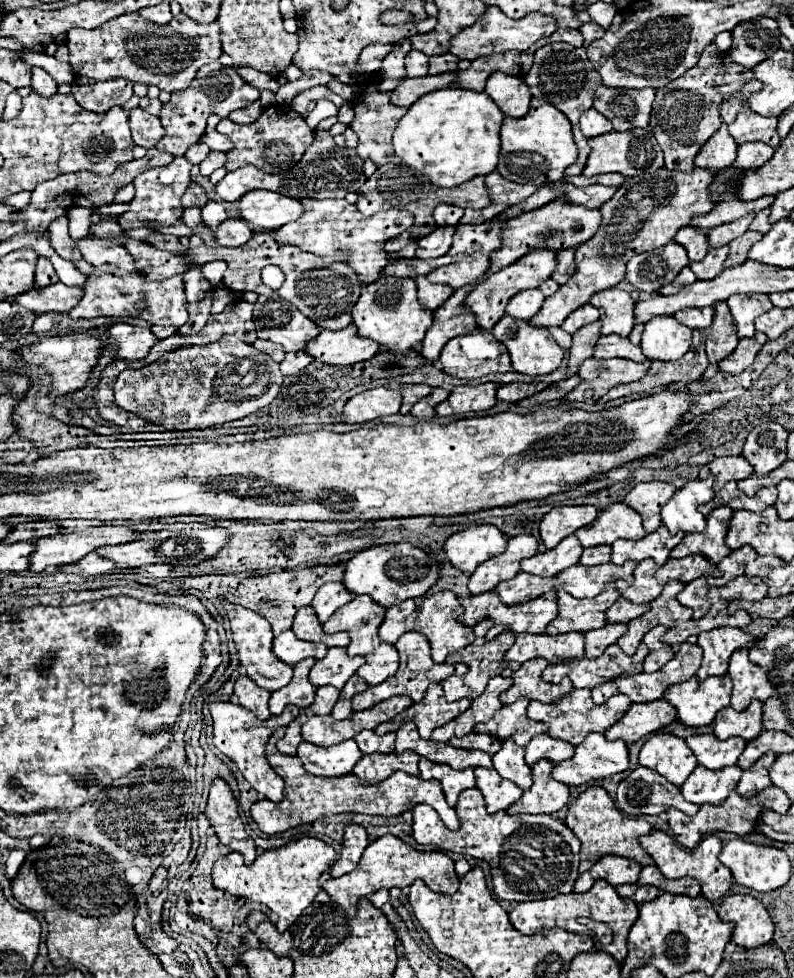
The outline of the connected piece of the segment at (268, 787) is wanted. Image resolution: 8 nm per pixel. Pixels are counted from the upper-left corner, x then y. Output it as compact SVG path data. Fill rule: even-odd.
M211 703L209 709L211 709L211 717L213 717L213 745L239 767L243 777L249 781L249 785L253 789L259 791L259 795L263 795L265 799L271 799L275 803L281 801L283 791L285 791L285 781L271 769L269 761L265 759L265 745L277 727L289 725L299 715L299 707L287 705L281 715L269 717L267 721L257 719L251 711L247 711L241 705L235 705L235 703Z

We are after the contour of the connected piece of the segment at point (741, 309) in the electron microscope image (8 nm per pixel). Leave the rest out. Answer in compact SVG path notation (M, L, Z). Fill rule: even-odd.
M731 295L727 299L727 305L733 315L735 333L739 337L753 337L755 317L773 309L773 303L769 301L767 295Z

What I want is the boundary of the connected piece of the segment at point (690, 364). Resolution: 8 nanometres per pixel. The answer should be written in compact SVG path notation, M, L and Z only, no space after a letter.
M699 345L695 351L687 351L681 359L677 361L651 361L651 367L647 369L647 375L641 381L633 383L623 383L615 385L605 397L601 397L597 403L607 403L611 399L631 395L631 393L645 393L655 387L665 387L669 383L679 383L679 381L699 381L703 371L707 369L707 355L703 347Z

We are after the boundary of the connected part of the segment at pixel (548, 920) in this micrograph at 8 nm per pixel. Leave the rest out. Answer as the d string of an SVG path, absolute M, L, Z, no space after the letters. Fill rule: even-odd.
M597 881L587 893L567 893L567 895L555 895L553 899L543 899L543 901L531 901L531 903L517 903L509 911L511 925L521 931L523 935L533 935L545 929L573 929L573 921L577 917L587 917L595 921L603 921L611 927L613 931L613 943L609 943L605 949L609 955L613 955L617 961L623 961L627 957L627 935L631 925L637 919L637 905L631 899L621 899L615 891L613 885L607 881Z

